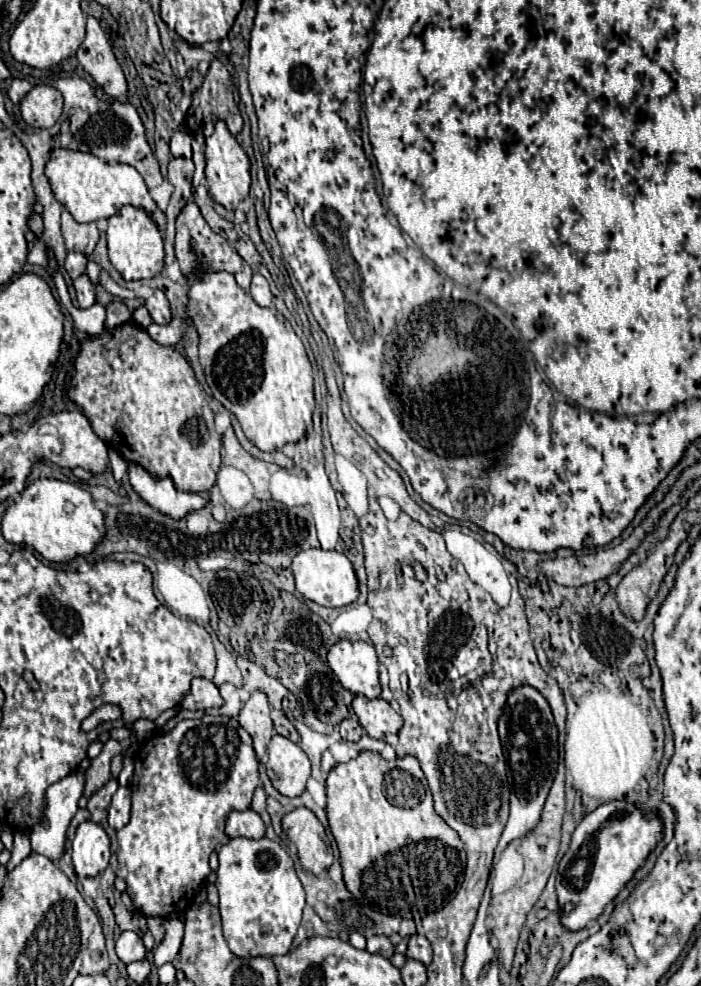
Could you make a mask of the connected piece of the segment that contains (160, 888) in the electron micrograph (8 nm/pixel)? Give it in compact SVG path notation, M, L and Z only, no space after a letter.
M204 715L202 719L182 719L174 725L172 731L162 733L162 735L154 735L152 739L148 739L144 743L144 747L138 751L136 759L134 759L134 777L130 783L130 791L132 791L132 813L130 813L130 821L118 829L118 843L120 843L120 851L118 851L118 867L116 867L116 877L126 881L126 891L132 899L132 903L136 905L136 909L146 915L146 917L160 917L166 919L170 915L184 915L188 911L188 907L194 903L196 893L200 891L202 883L206 881L206 877L210 875L210 865L208 859L214 851L214 847L222 841L224 833L224 821L228 817L230 811L246 811L250 807L252 801L252 793L258 787L258 759L252 747L252 739L250 735L240 727L240 723L236 719L224 717L224 715Z

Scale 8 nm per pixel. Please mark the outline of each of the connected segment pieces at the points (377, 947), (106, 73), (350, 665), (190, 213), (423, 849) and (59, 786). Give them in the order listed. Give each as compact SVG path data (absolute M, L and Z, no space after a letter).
M374 935L374 937L370 937L366 949L368 949L370 953L380 953L380 955L384 955L384 957L388 957L388 959L394 955L394 945L392 945L390 939L384 937L384 935Z
M88 17L86 39L80 45L76 57L78 57L78 63L84 67L84 71L92 75L96 85L100 85L108 97L120 99L122 103L128 101L126 99L126 93L128 93L126 77L114 57L114 51L108 43L98 19Z
M338 641L328 651L328 665L342 683L344 689L352 693L362 693L368 699L380 697L378 679L378 657L370 643L364 641Z
M190 201L190 203L182 209L182 213L178 215L178 219L176 219L176 259L178 259L184 275L190 275L194 269L198 269L200 263L198 263L196 255L202 255L202 257L204 257L204 263L206 263L212 271L228 271L228 273L232 273L232 275L236 277L236 281L238 281L240 287L244 287L244 289L250 287L250 281L252 281L252 269L250 269L250 265L238 255L236 249L232 249L232 247L228 245L228 241L226 241L224 237L216 235L216 233L208 227L208 223L206 223L204 217L200 215L200 209L196 207L196 203Z
M362 751L348 763L332 767L326 779L326 815L330 831L340 851L340 865L348 891L366 907L386 915L412 917L420 899L420 917L442 909L454 895L464 875L466 851L458 833L446 825L446 821L434 811L430 787L416 761L416 757L404 757L386 761L378 753Z
M76 771L64 779L60 779L58 783L54 783L52 787L48 787L46 795L44 795L44 803L46 803L46 809L44 809L44 815L40 817L40 821L32 827L30 835L32 835L32 849L36 853L42 853L46 857L50 857L52 861L58 861L62 851L64 851L64 841L66 841L66 829L68 829L68 823L70 819L74 817L74 813L78 811L78 799L82 795L82 789L84 789L85 777L84 773Z

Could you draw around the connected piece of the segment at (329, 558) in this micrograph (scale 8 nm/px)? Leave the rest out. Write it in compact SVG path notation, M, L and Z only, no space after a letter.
M306 549L300 551L292 559L292 573L296 581L296 589L310 601L324 607L344 607L356 601L358 597L358 581L350 559L338 551L324 549Z

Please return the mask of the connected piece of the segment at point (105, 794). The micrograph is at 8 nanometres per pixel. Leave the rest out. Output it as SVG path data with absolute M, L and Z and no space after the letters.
M110 779L102 789L98 789L90 799L88 799L88 811L94 811L96 807L102 807L106 809L110 805L110 799L114 795L114 791L118 789L118 781L116 779Z

